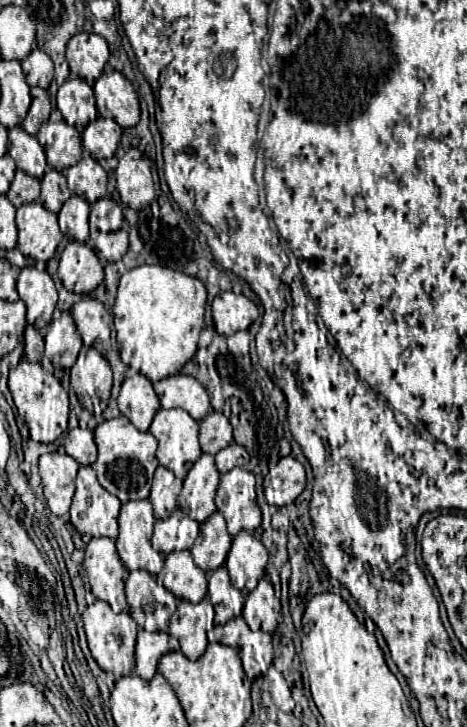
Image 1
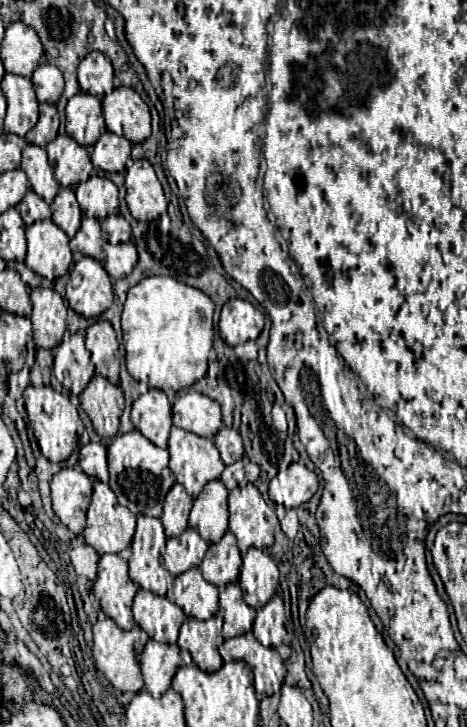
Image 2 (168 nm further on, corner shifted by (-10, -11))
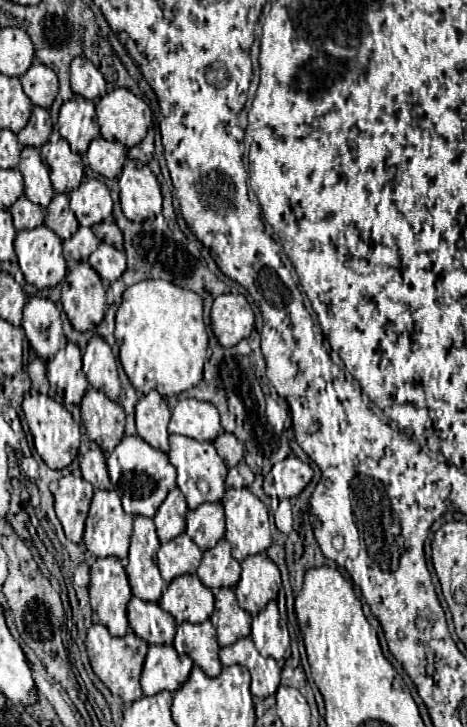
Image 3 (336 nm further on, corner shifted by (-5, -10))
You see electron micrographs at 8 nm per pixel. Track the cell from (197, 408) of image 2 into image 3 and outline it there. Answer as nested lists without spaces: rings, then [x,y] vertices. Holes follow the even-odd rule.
[[[180,399],[172,409],[168,431],[192,437],[196,441],[214,441],[222,431],[220,415],[212,403]]]

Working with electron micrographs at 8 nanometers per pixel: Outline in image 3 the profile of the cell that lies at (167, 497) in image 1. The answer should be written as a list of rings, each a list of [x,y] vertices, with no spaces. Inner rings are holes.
[[[172,489],[168,493],[168,497],[164,499],[164,503],[158,507],[156,515],[154,515],[154,523],[156,523],[156,531],[162,543],[174,539],[176,535],[180,535],[186,527],[186,513],[188,513],[188,505],[184,495],[180,493],[180,489]]]

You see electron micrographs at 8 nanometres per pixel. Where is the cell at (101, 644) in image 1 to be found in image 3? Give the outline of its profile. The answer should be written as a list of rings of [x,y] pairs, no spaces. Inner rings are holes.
[[[94,623],[88,629],[86,637],[86,649],[88,659],[94,669],[94,673],[100,677],[100,681],[118,697],[122,697],[124,703],[132,703],[142,697],[140,689],[140,673],[144,665],[144,657],[148,651],[148,643],[142,641],[134,631],[128,631],[124,637],[112,637],[110,631],[102,623]]]

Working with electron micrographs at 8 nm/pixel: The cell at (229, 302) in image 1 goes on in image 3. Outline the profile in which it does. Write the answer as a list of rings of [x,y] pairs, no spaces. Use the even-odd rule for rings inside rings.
[[[232,293],[220,295],[212,305],[210,317],[212,317],[212,331],[222,347],[234,347],[238,341],[250,337],[254,329],[254,311],[244,295],[232,295]]]

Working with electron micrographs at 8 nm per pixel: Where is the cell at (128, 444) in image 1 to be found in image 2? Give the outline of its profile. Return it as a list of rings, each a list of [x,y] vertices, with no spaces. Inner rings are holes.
[[[139,430],[115,436],[107,448],[109,460],[109,486],[117,494],[119,504],[129,508],[133,514],[161,516],[163,500],[169,488],[175,484],[175,474],[169,470],[169,452],[151,444]]]

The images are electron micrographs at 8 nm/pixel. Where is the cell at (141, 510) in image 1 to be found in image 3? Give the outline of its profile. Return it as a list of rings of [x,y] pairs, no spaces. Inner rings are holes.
[[[136,517],[130,541],[126,573],[130,579],[132,593],[144,601],[158,601],[164,589],[156,565],[156,551],[160,547],[154,521],[150,517]]]

